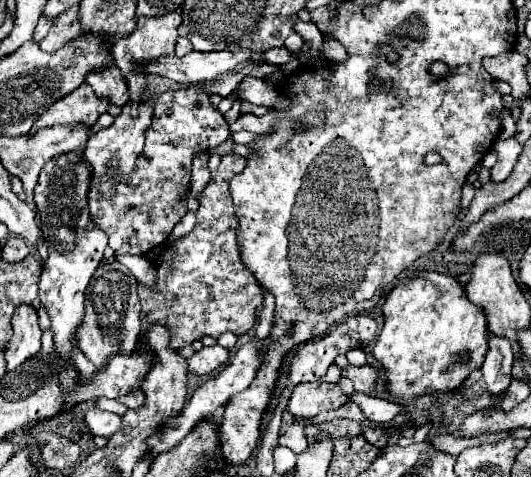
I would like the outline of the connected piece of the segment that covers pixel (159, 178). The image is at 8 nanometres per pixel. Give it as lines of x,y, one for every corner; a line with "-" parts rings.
196,87
164,91
154,107
154,121
146,133
146,147
134,169
118,183
94,183
88,193
92,219
110,237
110,247
120,253
146,255
168,241
174,225
186,215
192,157
218,147
228,139
224,115
210,103
210,97

